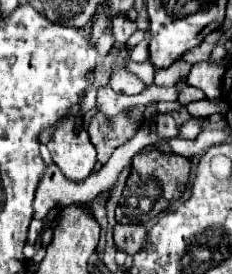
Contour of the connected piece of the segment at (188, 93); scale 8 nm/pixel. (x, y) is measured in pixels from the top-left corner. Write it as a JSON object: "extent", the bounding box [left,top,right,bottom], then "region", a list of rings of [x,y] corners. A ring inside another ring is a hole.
{"extent":[178,81,206,105],"region":[[[178,81],[178,87],[180,87],[180,99],[178,99],[178,101],[184,103],[184,105],[188,105],[188,103],[194,101],[194,99],[204,99],[204,97],[206,97],[202,89],[190,87],[190,85],[186,85],[186,81]]]}

